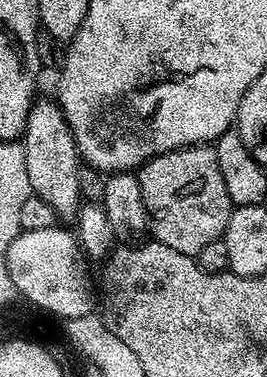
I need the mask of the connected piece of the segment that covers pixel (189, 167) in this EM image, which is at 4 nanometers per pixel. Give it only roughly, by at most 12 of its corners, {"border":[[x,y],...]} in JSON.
{"border":[[211,144],[136,178],[155,240],[195,257],[234,206]]}

